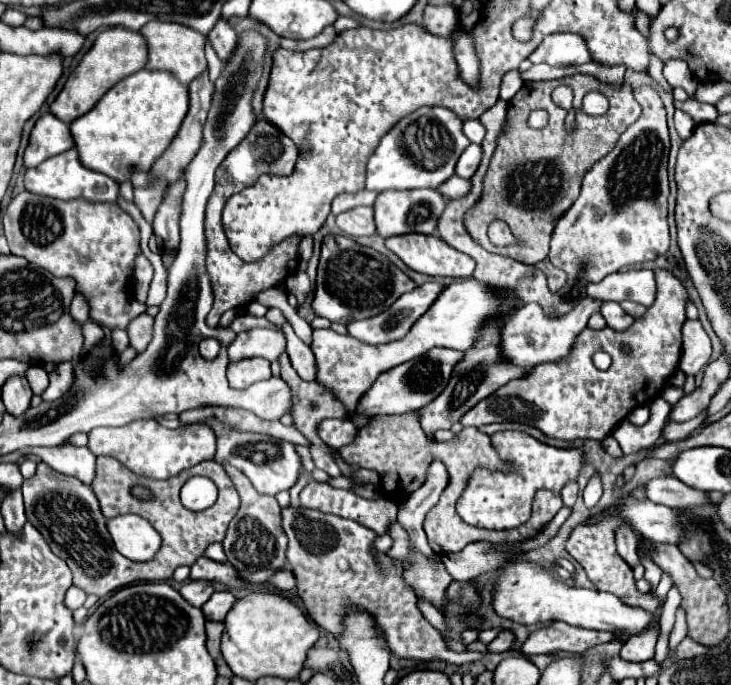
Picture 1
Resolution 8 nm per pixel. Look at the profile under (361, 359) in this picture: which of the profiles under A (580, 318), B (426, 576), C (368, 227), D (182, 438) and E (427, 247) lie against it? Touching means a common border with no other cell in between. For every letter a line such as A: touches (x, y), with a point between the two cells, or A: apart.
A: touches (514, 312)
B: apart
C: apart
D: apart
E: touches (459, 278)

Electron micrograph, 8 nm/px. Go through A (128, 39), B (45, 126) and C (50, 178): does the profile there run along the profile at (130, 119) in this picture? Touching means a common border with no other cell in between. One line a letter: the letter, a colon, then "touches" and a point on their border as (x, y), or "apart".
A: touches (105, 93)
B: touches (70, 135)
C: touches (92, 169)

